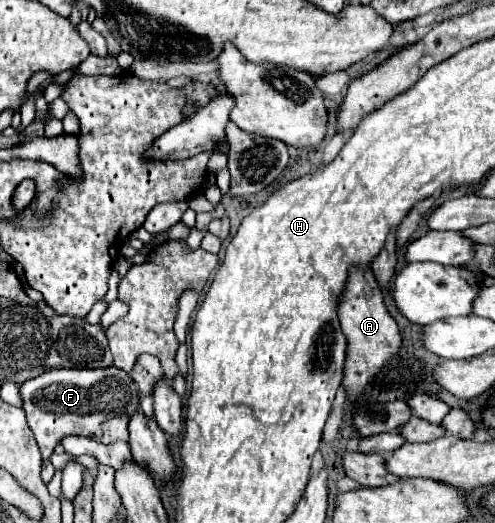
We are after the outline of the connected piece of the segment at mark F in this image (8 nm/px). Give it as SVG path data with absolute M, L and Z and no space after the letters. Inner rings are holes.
M118 367L110 369L52 369L34 379L28 379L20 385L22 409L26 413L28 425L34 431L38 441L42 459L48 459L54 447L68 435L92 437L100 443L110 444L112 441L128 441L126 439L126 419L138 409L138 385L128 377L126 371Z

